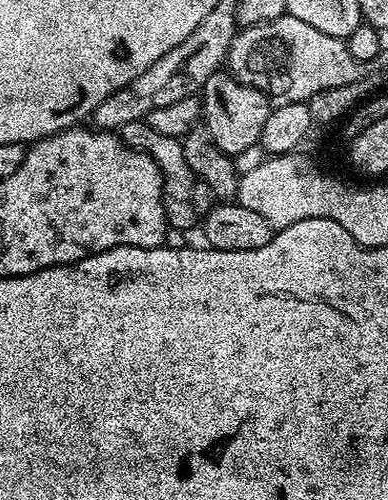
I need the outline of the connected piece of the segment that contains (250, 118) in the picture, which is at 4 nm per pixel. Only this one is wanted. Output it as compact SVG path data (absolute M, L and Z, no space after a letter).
M227 71L210 75L202 90L202 125L218 151L229 155L244 153L251 145L255 146L262 135L262 127L272 114L270 99L262 91L242 83Z

